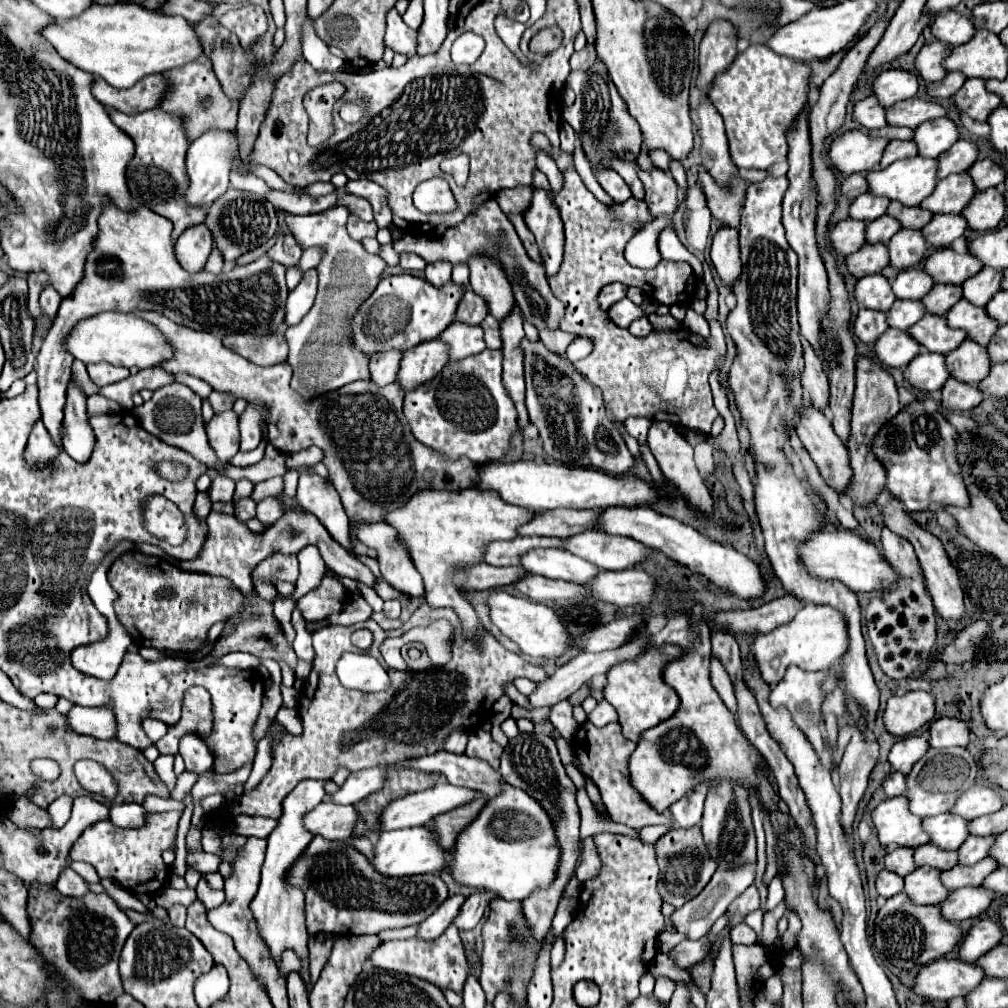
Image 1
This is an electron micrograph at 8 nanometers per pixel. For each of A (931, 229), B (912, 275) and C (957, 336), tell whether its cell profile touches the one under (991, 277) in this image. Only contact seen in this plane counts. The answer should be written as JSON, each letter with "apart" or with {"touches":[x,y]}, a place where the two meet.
{"A":"apart","B":"apart","C":"apart"}

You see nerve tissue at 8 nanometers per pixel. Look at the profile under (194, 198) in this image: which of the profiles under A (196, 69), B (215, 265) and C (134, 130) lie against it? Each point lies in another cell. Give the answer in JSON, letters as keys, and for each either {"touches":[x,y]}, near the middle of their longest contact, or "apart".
{"A":{"touches":[210,128]},"B":"apart","C":{"touches":[189,181]}}

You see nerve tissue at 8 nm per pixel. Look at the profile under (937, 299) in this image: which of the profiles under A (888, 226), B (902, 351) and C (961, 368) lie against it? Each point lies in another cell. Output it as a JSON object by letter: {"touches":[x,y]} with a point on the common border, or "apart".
{"A":"apart","B":"apart","C":"apart"}

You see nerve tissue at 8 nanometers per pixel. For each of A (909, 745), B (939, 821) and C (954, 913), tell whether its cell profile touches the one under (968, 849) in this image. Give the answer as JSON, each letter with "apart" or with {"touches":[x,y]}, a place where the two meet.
{"A":"apart","B":{"touches":[962,842]},"C":"apart"}

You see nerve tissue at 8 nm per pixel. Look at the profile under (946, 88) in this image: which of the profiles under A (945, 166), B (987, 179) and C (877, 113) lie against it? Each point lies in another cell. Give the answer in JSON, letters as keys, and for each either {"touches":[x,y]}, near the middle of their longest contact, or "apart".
{"A":"apart","B":"apart","C":"apart"}

